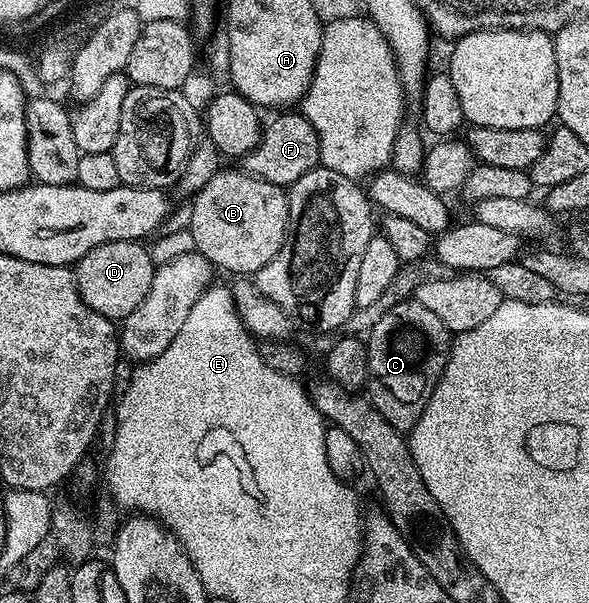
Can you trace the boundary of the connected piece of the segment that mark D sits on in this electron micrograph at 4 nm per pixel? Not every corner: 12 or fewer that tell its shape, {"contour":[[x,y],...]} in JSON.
{"contour":[[139,240],[94,246],[74,265],[82,302],[122,322],[156,269]]}

